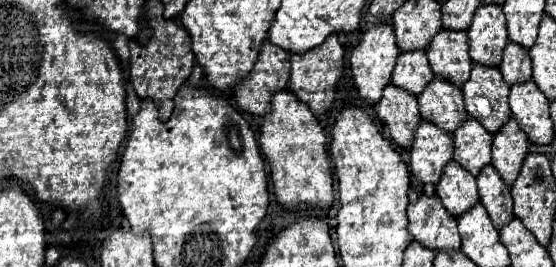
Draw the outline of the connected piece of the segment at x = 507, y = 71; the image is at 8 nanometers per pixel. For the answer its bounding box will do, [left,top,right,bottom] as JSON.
[500,42,532,84]

